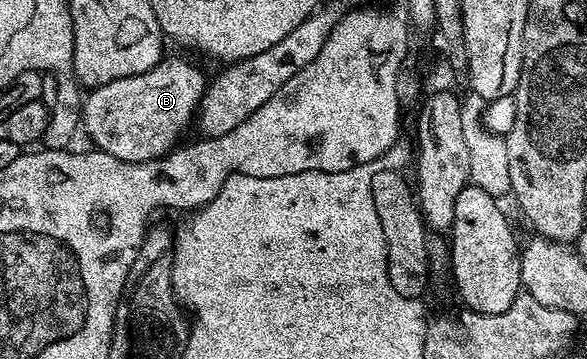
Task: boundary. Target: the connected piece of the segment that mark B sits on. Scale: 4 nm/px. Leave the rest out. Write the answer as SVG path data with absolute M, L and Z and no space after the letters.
M162 58L147 73L139 73L131 77L119 77L115 81L107 81L92 88L84 96L80 104L80 126L89 134L89 139L96 150L111 153L111 157L119 157L119 161L132 163L150 163L169 154L178 146L181 134L194 122L197 109L207 86L207 75L197 67L192 67L185 59Z

